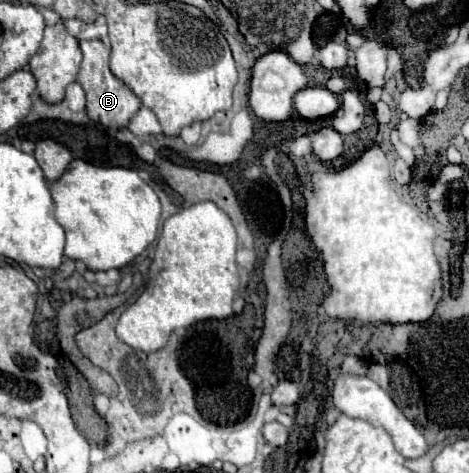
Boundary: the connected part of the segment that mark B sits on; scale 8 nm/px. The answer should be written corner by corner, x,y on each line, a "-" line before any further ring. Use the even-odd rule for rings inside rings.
81,40
81,52
83,52
83,62
81,70
77,74
77,82
85,90
87,96
87,114
91,120
101,122
103,126
109,128
125,128
129,120
135,116
139,110
141,102
139,98
121,82
117,80
111,70
109,70
109,46
105,46
101,40

